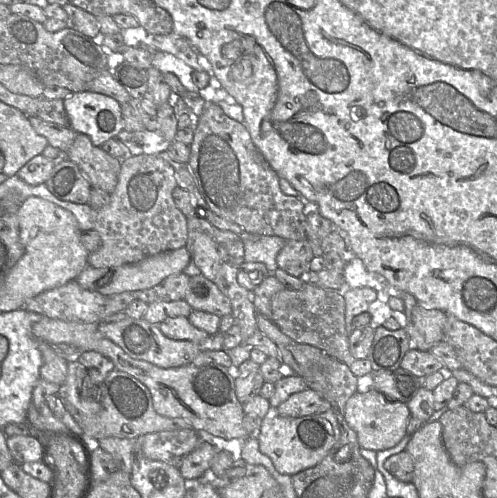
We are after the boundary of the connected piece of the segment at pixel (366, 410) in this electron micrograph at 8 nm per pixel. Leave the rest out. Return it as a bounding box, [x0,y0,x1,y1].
[344,389,411,452]

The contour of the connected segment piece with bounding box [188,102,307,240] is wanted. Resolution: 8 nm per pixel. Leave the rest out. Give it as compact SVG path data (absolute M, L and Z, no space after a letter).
M206 102L198 121L194 120L191 127L194 137L189 146L188 165L210 210L251 234L279 236L286 240L306 239L306 205L300 198L287 195L281 190L280 177L258 150L243 123L227 116L219 105Z

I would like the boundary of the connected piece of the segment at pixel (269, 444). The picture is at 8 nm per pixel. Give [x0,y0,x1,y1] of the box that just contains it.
[256,408,339,476]

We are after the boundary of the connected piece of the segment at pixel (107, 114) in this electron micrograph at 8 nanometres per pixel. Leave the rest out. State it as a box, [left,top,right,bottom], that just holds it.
[63,90,124,147]

